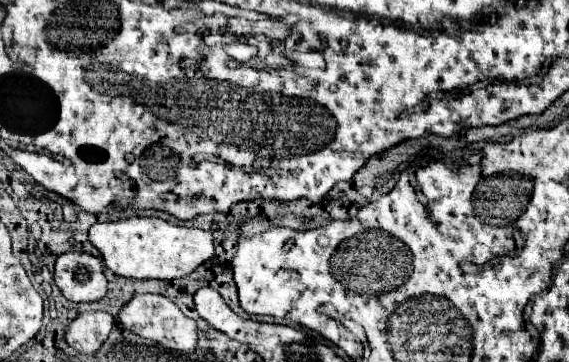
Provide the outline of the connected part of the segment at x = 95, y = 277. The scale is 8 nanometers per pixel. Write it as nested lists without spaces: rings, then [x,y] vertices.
[[[83,251],[59,255],[55,263],[55,285],[73,303],[103,299],[107,293],[107,279],[101,259]]]

